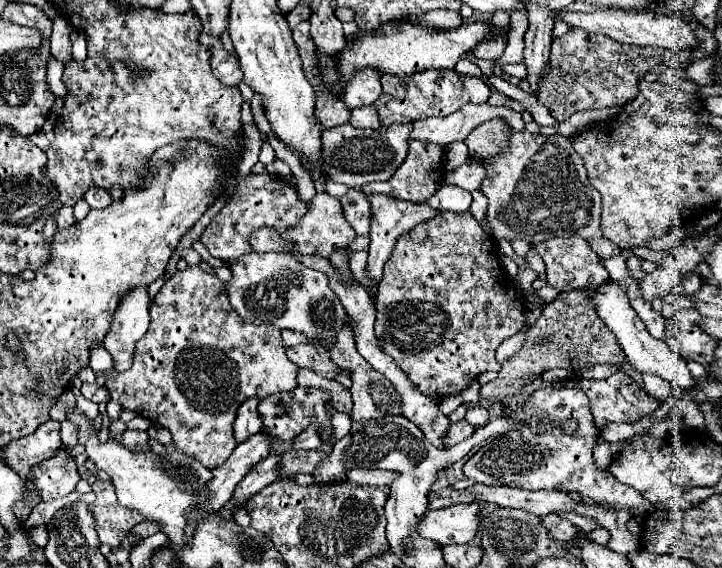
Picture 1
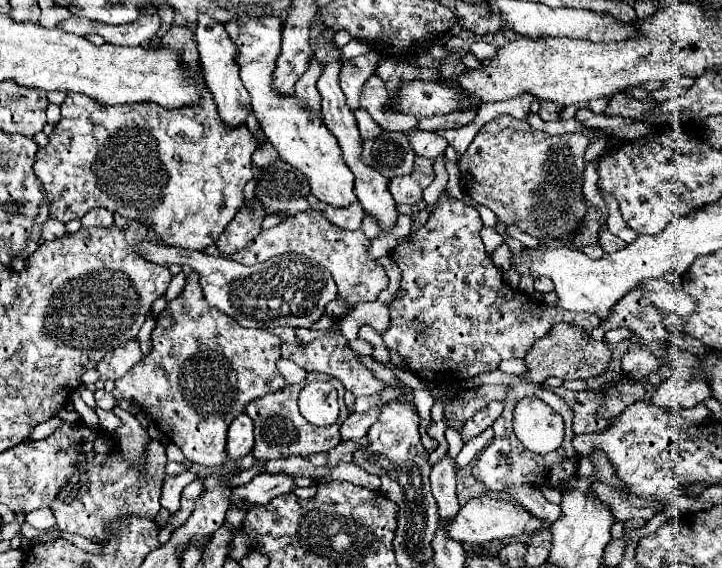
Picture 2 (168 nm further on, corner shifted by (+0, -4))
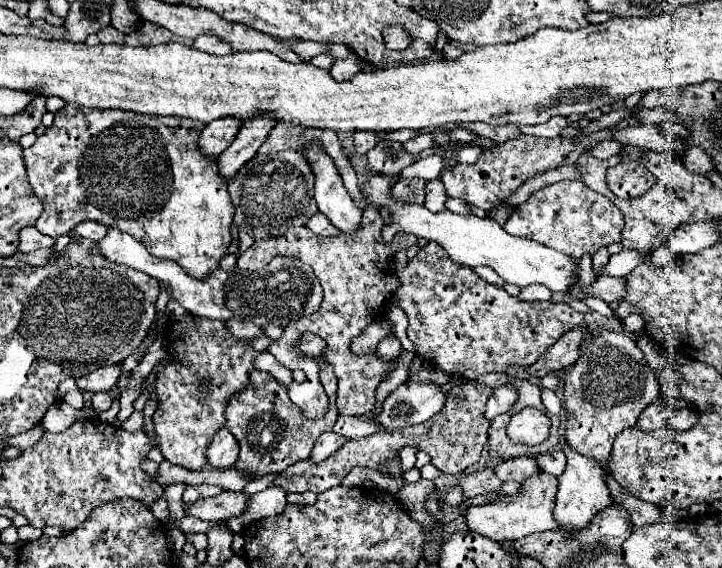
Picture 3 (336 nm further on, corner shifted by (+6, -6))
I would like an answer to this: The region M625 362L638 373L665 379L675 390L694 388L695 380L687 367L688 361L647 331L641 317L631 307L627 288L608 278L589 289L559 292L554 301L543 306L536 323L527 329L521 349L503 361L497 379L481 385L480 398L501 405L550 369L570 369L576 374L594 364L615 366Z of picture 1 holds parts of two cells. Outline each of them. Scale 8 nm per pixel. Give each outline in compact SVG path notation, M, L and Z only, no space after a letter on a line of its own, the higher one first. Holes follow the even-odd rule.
M608 278L600 285L589 287L589 290L591 290L591 295L588 301L591 308L596 311L606 328L610 329L610 332L618 339L617 341L625 356L625 362L629 363L634 371L665 379L665 382L668 382L669 386L675 390L687 391L694 388L695 380L687 367L688 361L672 350L665 341L655 339L647 331L641 317L631 307L627 288L612 278Z
M575 289L559 292L554 301L543 306L536 323L527 329L521 349L501 364L498 378L482 384L480 398L501 405L519 395L525 386L538 375L550 369L564 368L578 373L586 366L606 364L615 366L625 363L625 356L618 339L607 329L588 301L591 290Z

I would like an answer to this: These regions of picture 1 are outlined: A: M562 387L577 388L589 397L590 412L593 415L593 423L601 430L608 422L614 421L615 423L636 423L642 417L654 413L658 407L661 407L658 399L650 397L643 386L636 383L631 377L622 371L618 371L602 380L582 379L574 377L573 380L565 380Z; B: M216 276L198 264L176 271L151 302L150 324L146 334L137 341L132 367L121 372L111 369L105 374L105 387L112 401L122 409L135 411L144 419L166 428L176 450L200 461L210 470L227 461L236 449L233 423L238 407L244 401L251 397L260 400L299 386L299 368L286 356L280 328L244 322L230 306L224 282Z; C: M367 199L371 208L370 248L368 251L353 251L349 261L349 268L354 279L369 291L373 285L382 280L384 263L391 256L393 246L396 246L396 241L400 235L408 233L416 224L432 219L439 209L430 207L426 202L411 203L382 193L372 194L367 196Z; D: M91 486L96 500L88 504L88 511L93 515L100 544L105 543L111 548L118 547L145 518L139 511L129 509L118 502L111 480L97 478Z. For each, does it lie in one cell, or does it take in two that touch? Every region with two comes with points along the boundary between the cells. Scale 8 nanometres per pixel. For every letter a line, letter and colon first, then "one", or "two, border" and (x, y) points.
A: one
B: one
C: two, border (368, 251), (365, 269), (367, 275), (375, 283)
D: one

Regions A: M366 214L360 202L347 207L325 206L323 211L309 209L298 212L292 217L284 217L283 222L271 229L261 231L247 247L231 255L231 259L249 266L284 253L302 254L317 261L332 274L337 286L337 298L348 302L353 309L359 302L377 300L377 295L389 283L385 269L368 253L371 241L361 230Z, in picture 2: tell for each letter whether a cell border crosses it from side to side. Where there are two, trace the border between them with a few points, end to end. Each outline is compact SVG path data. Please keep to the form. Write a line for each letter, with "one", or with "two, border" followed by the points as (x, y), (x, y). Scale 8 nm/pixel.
A: two, border (323, 211), (324, 217), (335, 226), (350, 230), (360, 230)

